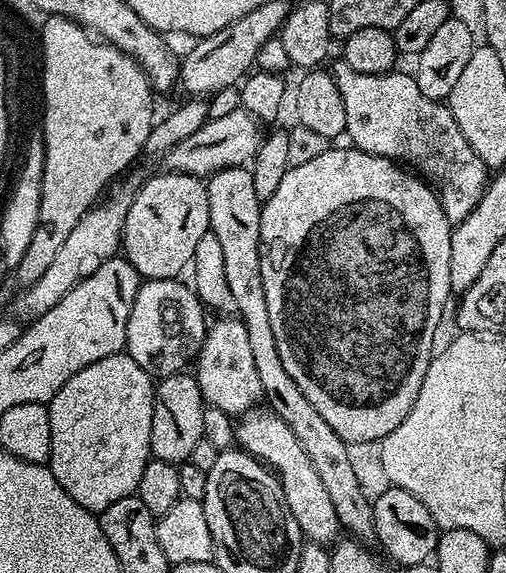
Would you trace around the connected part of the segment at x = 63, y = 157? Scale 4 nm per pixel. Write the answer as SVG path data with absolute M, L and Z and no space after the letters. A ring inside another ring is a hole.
M50 16L45 21L40 74L44 117L40 122L40 134L46 143L46 159L42 165L42 195L36 232L32 232L32 244L28 244L24 256L20 256L16 271L19 287L22 288L36 284L36 280L44 276L60 248L64 248L64 240L68 240L72 228L76 228L90 207L103 197L102 189L140 158L148 140L148 132L152 132L156 125L155 91L142 67L130 55L101 40L95 40L86 27L79 26L73 18Z

